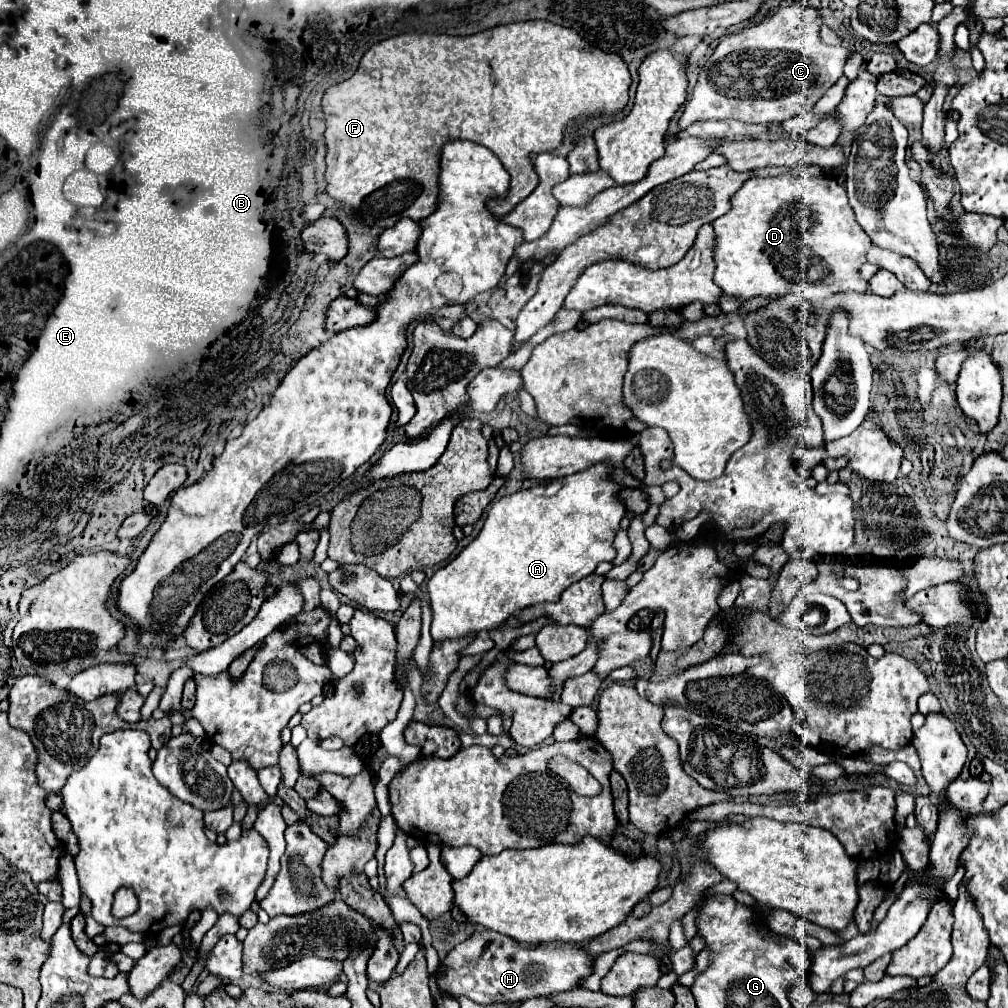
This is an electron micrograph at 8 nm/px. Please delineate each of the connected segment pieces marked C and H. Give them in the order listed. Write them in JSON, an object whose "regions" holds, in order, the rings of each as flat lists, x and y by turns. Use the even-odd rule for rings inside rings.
{"regions":[[[792,5,774,11,762,23,732,33,720,41,708,63,702,67,698,83,690,101,680,117,680,129,688,129,700,119,738,119,744,123,770,123,786,121,802,111,814,107,814,103,830,89,842,75,846,59,852,55,844,47,828,47,820,41,820,13,814,7]],[[476,931,470,939,456,945,436,971,438,987,450,997,470,997,476,1003,516,1003,534,997,548,997,552,993,564,993,582,979,594,973,594,957,586,945,562,945,540,943,536,947,524,947,506,935,496,931]]]}

